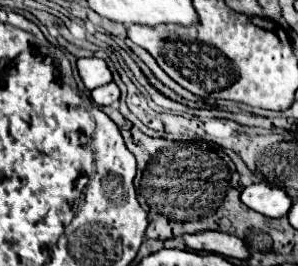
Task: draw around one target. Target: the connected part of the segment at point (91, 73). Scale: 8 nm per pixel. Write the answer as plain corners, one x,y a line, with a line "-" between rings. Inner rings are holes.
95,57
77,59
77,71
79,71
79,77
83,79
83,83
89,91
113,81
111,71
107,69
107,63
103,59
95,59

